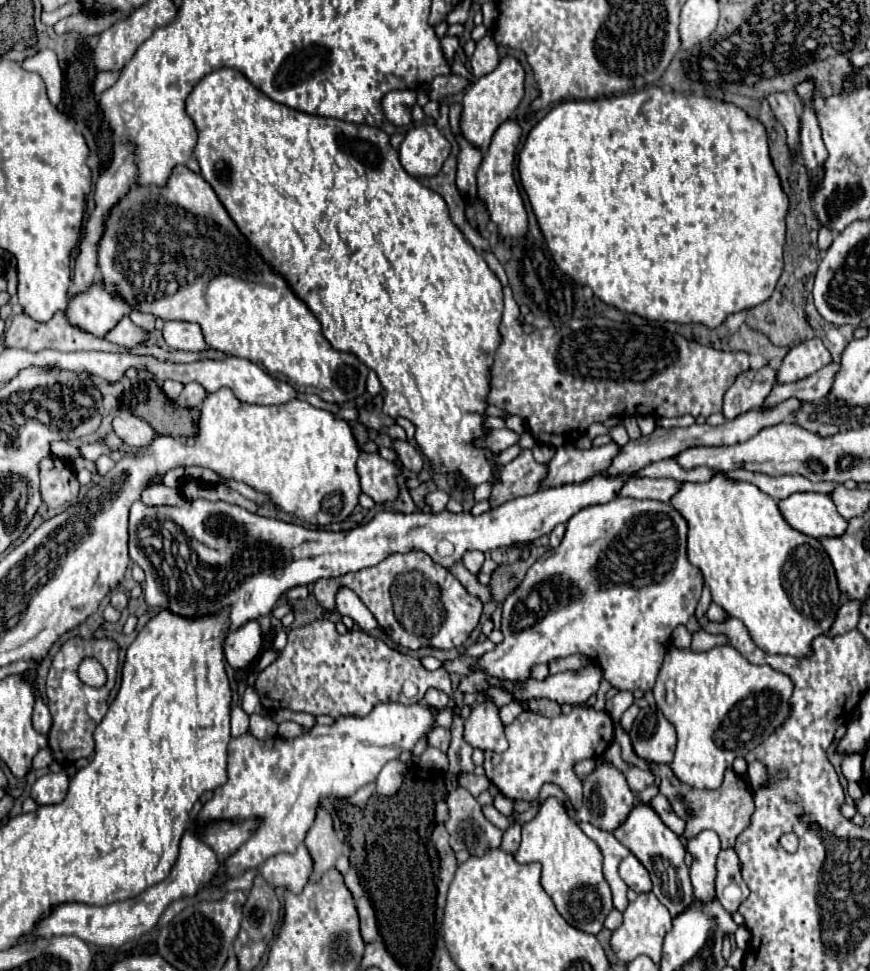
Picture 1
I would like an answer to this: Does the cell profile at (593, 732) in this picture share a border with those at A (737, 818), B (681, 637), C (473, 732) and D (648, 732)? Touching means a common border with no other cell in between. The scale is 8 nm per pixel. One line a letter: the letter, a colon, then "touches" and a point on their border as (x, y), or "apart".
A: touches (612, 734)
B: apart
C: touches (497, 751)
D: apart

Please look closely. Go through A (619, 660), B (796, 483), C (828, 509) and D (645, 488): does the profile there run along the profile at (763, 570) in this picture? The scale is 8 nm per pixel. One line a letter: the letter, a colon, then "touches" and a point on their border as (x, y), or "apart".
A: touches (686, 541)
B: touches (753, 484)
C: touches (792, 526)
D: touches (676, 492)

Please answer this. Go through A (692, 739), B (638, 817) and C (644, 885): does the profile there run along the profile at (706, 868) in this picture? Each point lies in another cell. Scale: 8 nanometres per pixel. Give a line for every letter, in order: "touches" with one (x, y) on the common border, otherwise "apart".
A: apart
B: touches (691, 883)
C: apart

